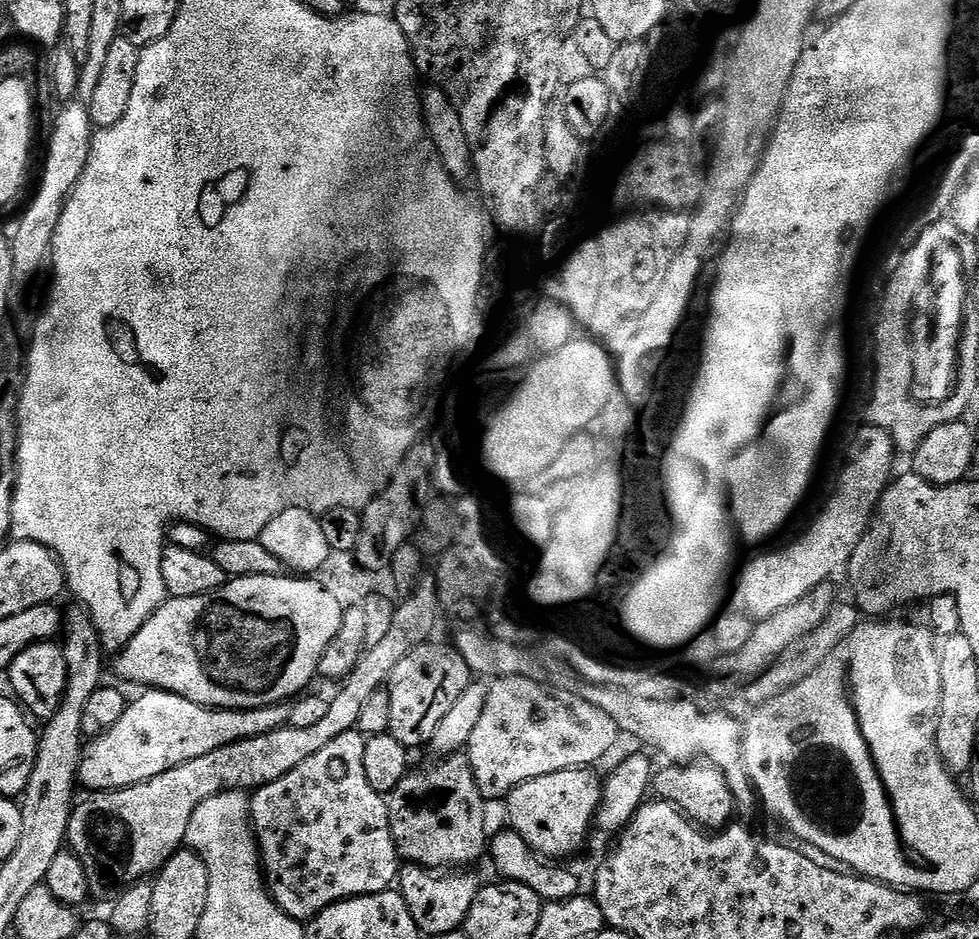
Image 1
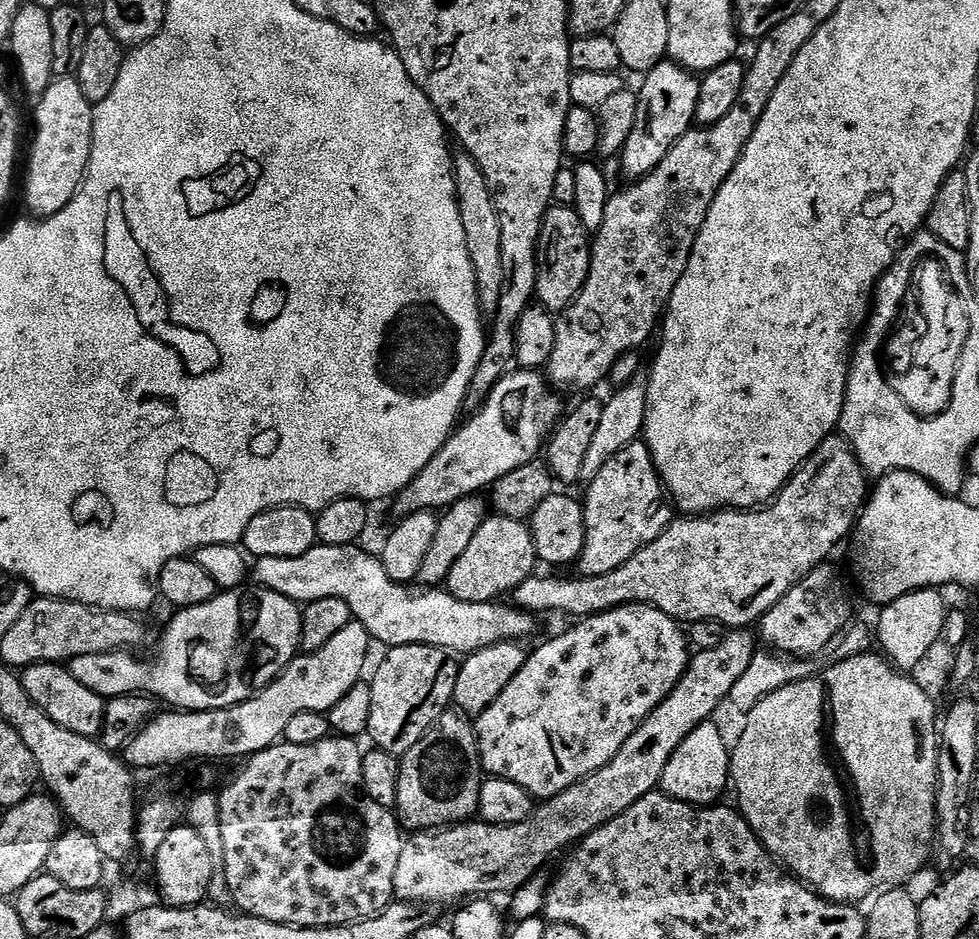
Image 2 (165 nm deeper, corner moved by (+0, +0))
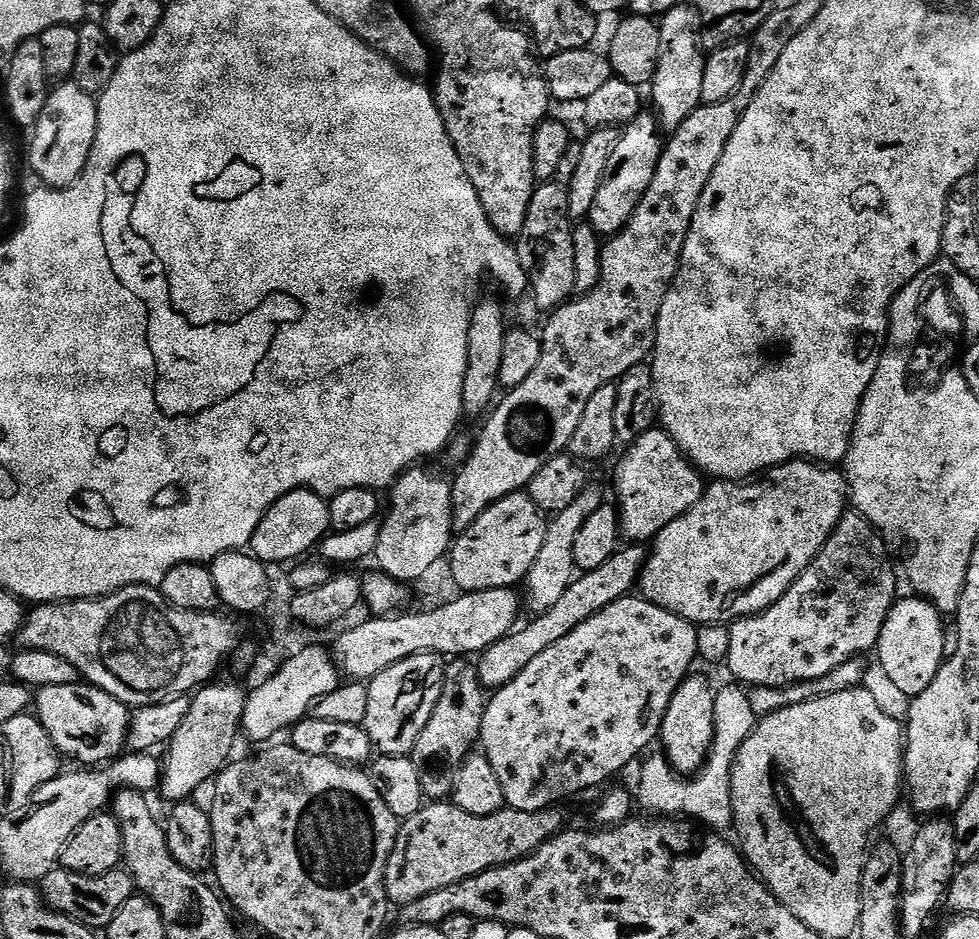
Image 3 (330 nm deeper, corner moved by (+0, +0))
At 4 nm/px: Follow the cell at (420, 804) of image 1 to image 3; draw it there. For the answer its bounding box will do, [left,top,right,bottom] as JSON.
[411,658,486,802]

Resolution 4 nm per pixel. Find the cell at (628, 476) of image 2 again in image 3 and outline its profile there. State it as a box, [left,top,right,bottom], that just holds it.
[616,426,706,542]

